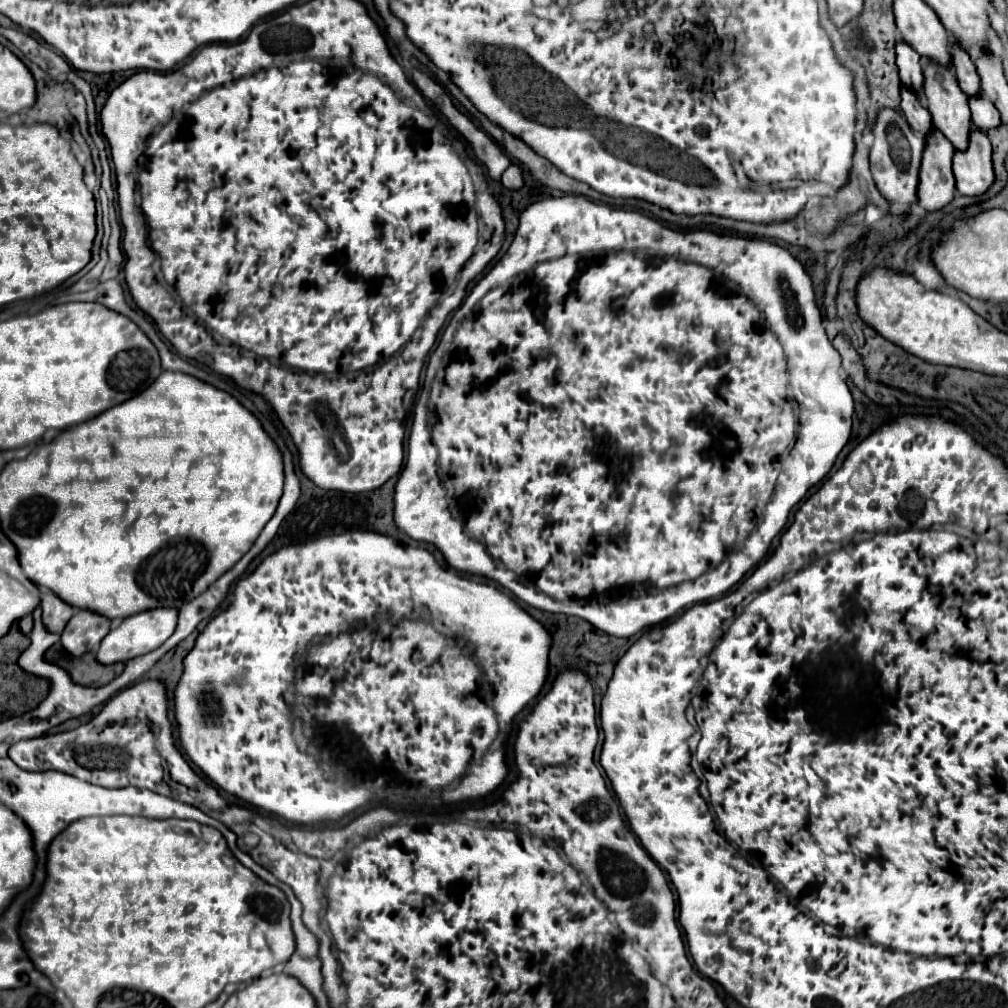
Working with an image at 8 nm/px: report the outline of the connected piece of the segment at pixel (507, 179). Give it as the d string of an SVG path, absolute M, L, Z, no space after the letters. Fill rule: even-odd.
M510 165L506 171L504 171L504 175L502 175L502 185L506 187L506 189L520 189L522 185L524 185L524 181L522 181L522 169L520 169L520 165Z

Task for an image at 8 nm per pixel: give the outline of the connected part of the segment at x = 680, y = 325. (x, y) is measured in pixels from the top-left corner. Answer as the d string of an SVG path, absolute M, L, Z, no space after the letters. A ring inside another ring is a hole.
M582 195L542 199L542 201L532 203L520 215L520 227L514 235L510 249L494 265L494 269L490 269L474 285L474 289L462 303L460 311L456 313L456 317L452 317L450 325L446 327L444 343L441 343L440 338L434 350L436 349L439 358L431 357L430 360L429 355L426 365L426 369L430 363L430 368L432 365L432 368L436 370L430 393L428 393L428 403L420 399L420 405L416 405L416 415L414 415L412 433L408 441L406 465L400 471L398 475L400 479L396 483L396 493L394 493L396 525L414 541L434 545L452 569L460 573L492 579L500 583L504 589L508 589L512 595L516 595L520 601L524 601L526 605L532 605L536 609L550 611L550 613L564 613L564 615L580 617L592 623L596 629L614 637L632 637L640 633L642 629L648 629L652 625L658 625L674 617L678 611L684 611L696 603L712 601L728 593L756 563L760 563L766 557L772 545L772 539L788 523L790 511L806 497L810 487L814 487L820 479L828 475L838 453L850 439L854 401L852 401L846 381L840 375L840 355L826 337L822 315L814 301L812 281L808 273L804 271L804 267L800 265L800 261L796 261L784 247L767 239L718 235L712 231L684 233L660 225L656 219L650 219L642 213L614 209L602 203L592 203L590 199L584 199Z

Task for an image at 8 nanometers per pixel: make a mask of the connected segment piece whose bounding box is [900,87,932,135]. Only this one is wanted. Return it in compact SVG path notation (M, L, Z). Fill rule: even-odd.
M906 87L900 89L900 95L902 95L900 109L904 111L910 127L914 131L920 131L920 133L928 135L930 129L932 129L932 117L928 115L928 107L922 103L922 97L912 95L912 91L908 91Z

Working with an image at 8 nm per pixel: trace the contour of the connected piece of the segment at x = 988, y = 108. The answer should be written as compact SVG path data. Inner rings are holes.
M980 91L980 95L972 95L972 99L968 99L968 105L970 105L970 113L972 113L972 123L976 129L988 131L1002 123L1000 113L992 105L992 101L986 95L982 95L982 91Z

